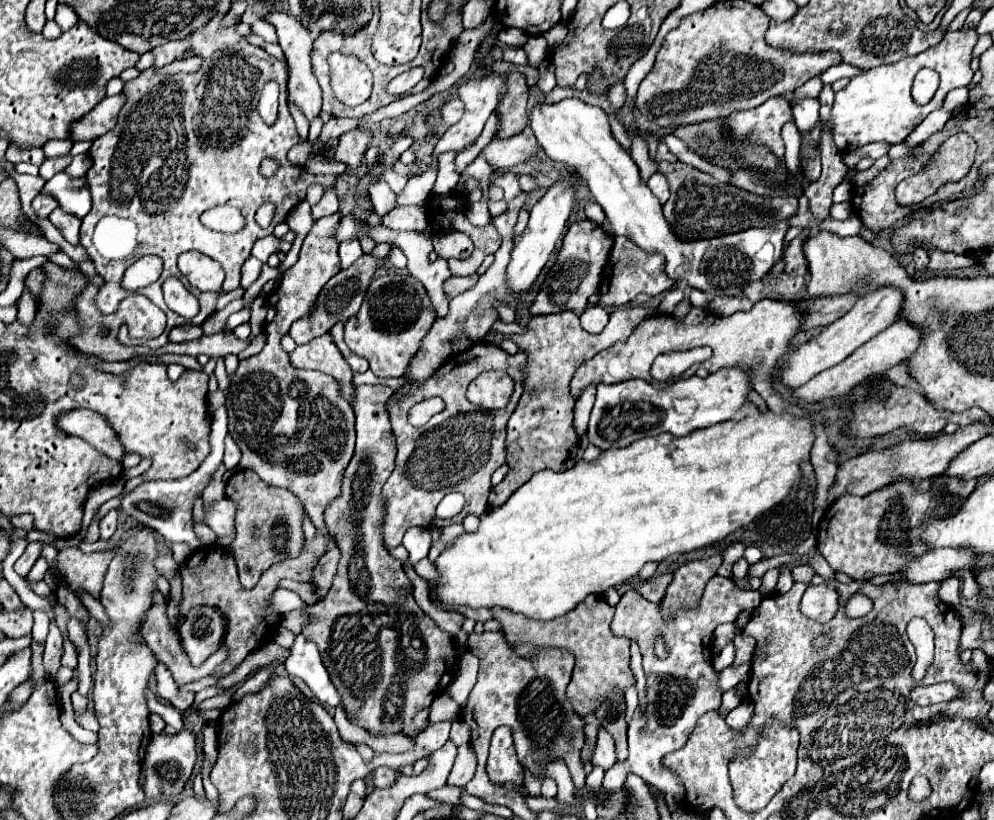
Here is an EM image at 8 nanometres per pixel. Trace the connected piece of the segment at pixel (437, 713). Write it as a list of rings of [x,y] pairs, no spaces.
[[[440,695],[440,697],[434,699],[430,711],[432,711],[430,721],[454,721],[458,705],[456,705],[456,701],[452,697]]]

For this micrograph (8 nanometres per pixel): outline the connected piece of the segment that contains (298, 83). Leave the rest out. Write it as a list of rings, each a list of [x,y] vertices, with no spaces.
[[[270,13],[266,17],[266,21],[276,27],[276,33],[278,33],[278,39],[280,39],[280,47],[284,49],[284,55],[286,55],[286,63],[288,63],[288,69],[290,69],[290,79],[288,79],[290,99],[302,109],[306,119],[312,121],[320,113],[320,107],[322,107],[322,91],[320,91],[318,81],[314,79],[312,63],[310,63],[310,51],[312,51],[314,41],[312,41],[310,33],[302,27],[302,23],[298,19],[294,19],[294,17],[286,15],[286,13]]]

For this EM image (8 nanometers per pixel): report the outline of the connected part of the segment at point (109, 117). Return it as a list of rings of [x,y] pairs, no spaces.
[[[122,95],[104,97],[102,103],[98,103],[90,113],[86,113],[78,123],[70,123],[70,141],[94,141],[96,137],[110,131],[116,123],[116,115],[124,103]]]

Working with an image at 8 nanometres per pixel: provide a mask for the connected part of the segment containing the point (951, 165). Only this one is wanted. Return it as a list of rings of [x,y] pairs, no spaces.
[[[967,133],[952,135],[944,141],[944,144],[930,157],[928,163],[916,175],[912,175],[912,177],[904,179],[902,183],[898,183],[896,201],[900,205],[918,205],[926,197],[936,193],[938,187],[942,187],[942,185],[946,185],[950,181],[962,179],[968,173],[968,169],[970,169],[970,165],[974,161],[974,151],[976,151],[976,143]]]

